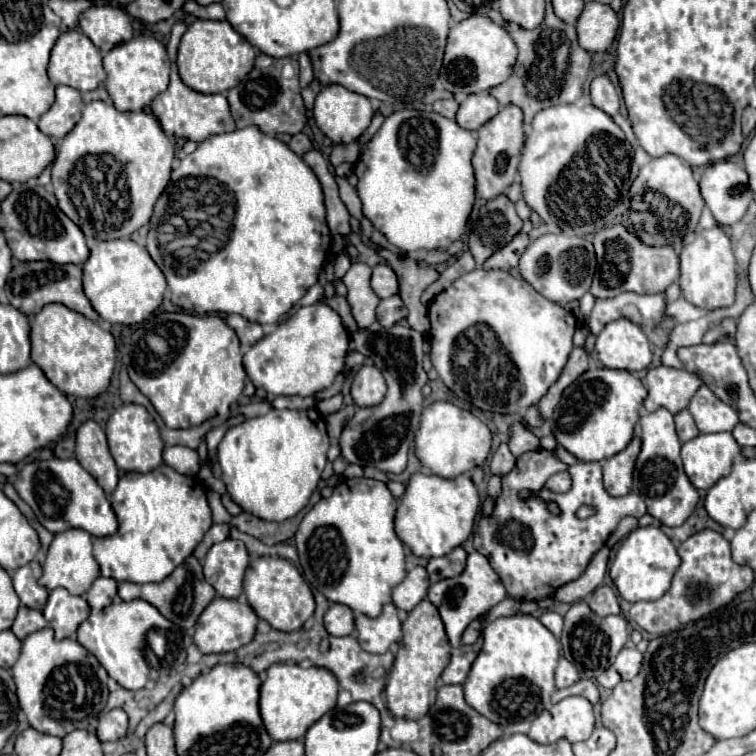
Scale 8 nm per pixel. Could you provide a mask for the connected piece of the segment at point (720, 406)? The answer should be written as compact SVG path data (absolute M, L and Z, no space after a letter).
M701 385L689 403L689 411L701 433L731 431L739 423L735 409L719 401L705 385Z

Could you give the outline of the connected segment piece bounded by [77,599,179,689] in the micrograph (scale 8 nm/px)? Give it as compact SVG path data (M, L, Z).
M143 599L135 601L119 601L111 603L107 609L89 615L83 625L77 629L77 641L97 657L97 661L107 669L109 677L115 679L125 689L143 689L149 681L151 667L145 659L143 647L145 647L145 635L149 629L163 629L163 631L177 631L179 629L167 621L151 603Z

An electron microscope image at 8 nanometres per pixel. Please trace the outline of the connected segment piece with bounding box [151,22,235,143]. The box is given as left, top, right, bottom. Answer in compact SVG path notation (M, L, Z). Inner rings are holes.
M177 22L171 30L170 39L166 47L171 64L173 64L171 83L169 83L167 89L161 95L157 95L153 99L151 109L153 109L153 115L157 117L157 121L161 123L165 133L171 133L175 137L185 137L185 139L191 139L191 141L199 143L199 141L209 139L211 135L235 131L235 123L233 123L233 117L231 117L229 103L227 103L225 95L203 95L203 93L197 93L197 91L189 89L181 81L175 59L181 37L186 30L187 27L183 22Z

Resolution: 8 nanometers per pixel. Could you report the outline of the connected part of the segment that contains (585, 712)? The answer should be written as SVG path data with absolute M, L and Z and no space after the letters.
M565 697L559 703L547 707L529 729L529 737L541 745L567 739L579 743L591 737L595 725L593 705L585 697Z

